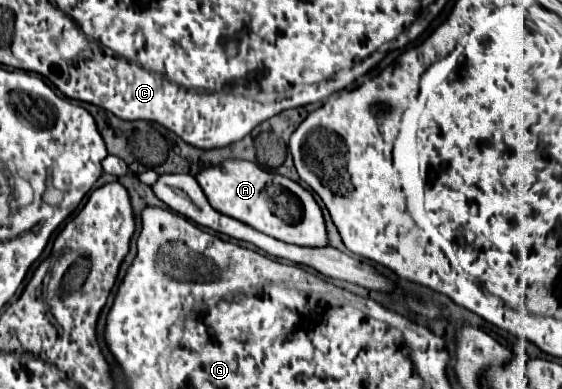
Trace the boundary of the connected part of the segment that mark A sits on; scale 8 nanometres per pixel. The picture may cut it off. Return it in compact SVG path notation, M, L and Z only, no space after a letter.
M240 159L224 161L218 167L210 167L196 175L198 185L208 197L210 205L222 213L238 219L266 235L302 247L324 247L328 245L328 233L324 225L324 215L312 193L302 189L300 183L286 179L278 173L268 173L260 165Z

